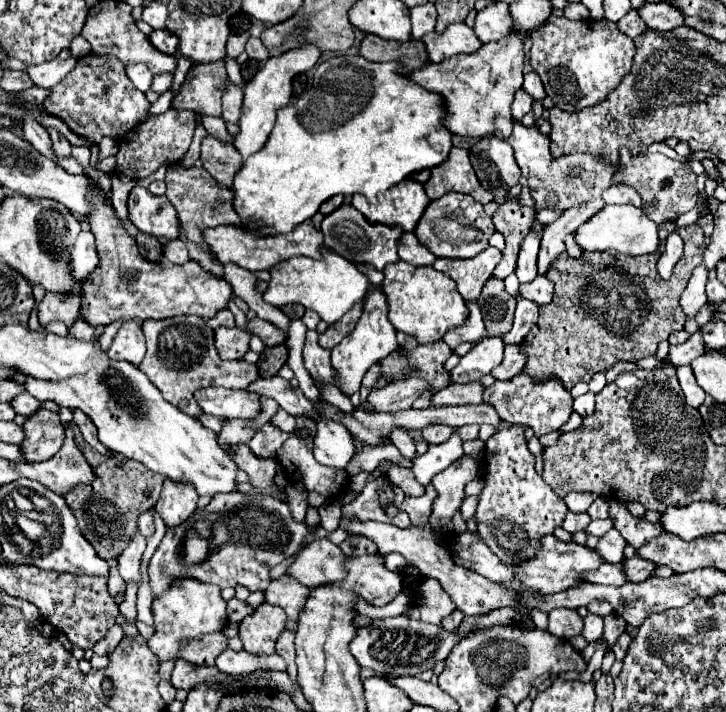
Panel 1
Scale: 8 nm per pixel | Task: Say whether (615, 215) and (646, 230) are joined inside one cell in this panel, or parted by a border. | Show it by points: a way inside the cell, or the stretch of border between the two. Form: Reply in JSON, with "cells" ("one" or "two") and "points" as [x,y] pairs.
{"cells":"one","points":[[628,227]]}

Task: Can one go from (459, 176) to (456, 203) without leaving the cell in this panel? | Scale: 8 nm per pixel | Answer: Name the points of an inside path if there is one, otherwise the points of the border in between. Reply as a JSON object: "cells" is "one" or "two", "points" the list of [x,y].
{"cells":"two","points":[[431,201],[442,199],[442,196],[448,194],[448,192],[459,192],[472,196],[476,202],[483,205]]}

